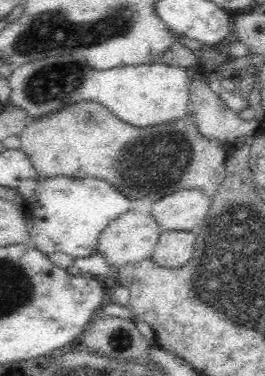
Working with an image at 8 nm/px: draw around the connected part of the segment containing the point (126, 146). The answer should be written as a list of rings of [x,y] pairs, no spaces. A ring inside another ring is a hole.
[[[81,101],[29,122],[19,136],[19,145],[40,177],[101,178],[119,188],[133,202],[143,199],[156,201],[165,195],[188,188],[198,188],[212,198],[219,190],[227,172],[227,149],[225,146],[221,147],[217,141],[203,137],[197,131],[194,117],[190,111],[171,124],[161,124],[155,128],[133,128],[121,122],[101,104]]]

